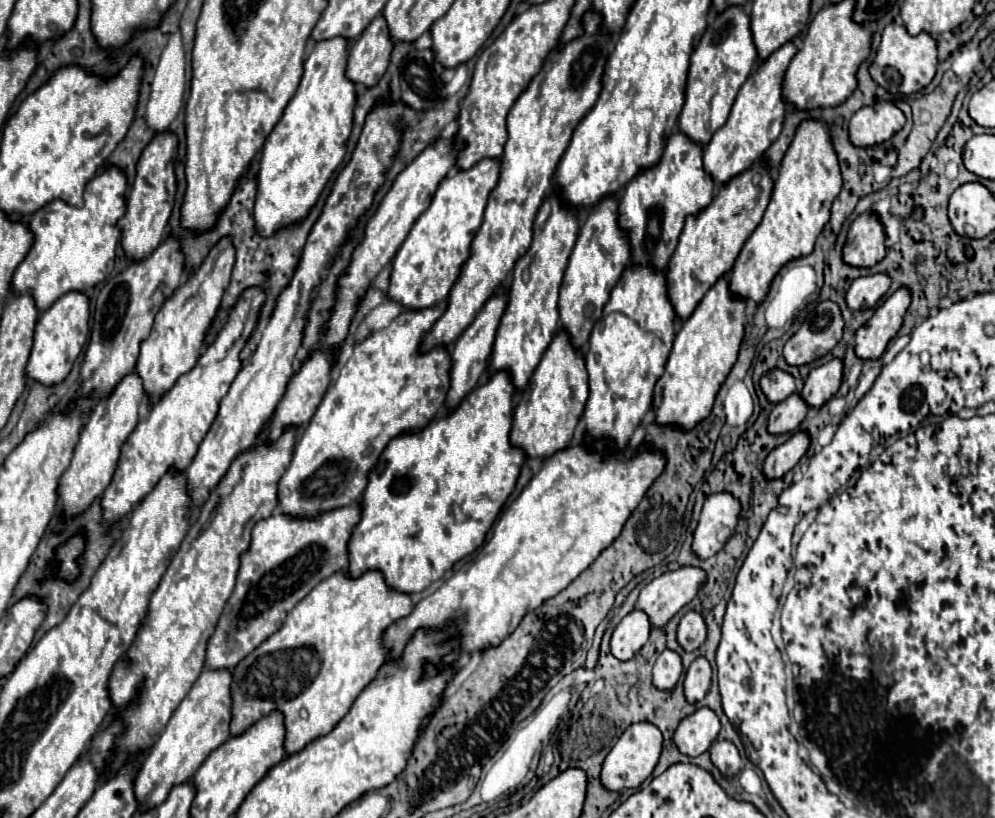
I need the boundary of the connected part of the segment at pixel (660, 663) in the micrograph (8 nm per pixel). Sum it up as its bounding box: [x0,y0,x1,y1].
[652,649,682,689]

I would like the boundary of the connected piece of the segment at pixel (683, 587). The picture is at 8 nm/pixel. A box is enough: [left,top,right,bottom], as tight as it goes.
[638,567,706,627]

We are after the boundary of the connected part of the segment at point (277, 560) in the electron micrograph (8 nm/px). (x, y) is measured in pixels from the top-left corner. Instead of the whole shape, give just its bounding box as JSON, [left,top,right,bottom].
[204,505,360,669]

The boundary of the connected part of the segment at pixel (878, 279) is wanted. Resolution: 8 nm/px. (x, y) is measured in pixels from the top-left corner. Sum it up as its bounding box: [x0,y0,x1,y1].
[846,273,890,311]

